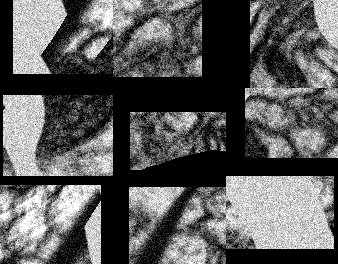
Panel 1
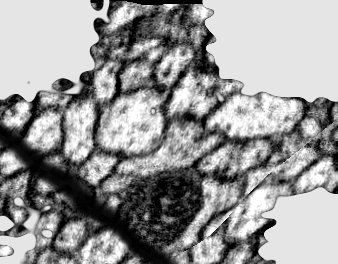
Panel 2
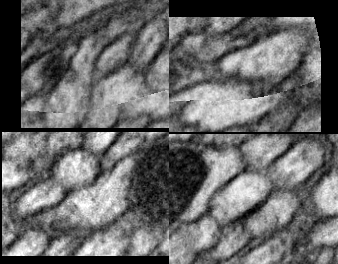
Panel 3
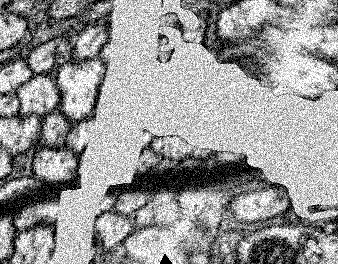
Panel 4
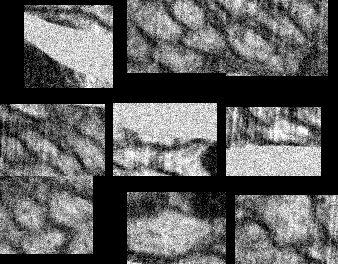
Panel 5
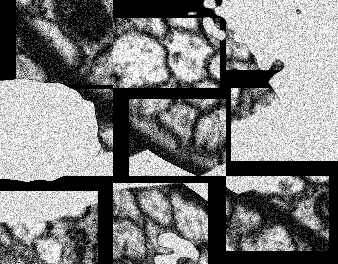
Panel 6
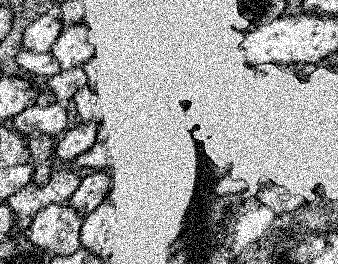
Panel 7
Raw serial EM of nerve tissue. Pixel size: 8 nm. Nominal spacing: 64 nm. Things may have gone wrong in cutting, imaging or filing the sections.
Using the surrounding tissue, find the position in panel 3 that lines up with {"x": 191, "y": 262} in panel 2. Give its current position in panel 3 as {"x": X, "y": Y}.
{"x": 180, "y": 252}

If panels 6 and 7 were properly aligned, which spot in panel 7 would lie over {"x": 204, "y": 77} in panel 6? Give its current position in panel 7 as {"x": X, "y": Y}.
{"x": 92, "y": 60}

